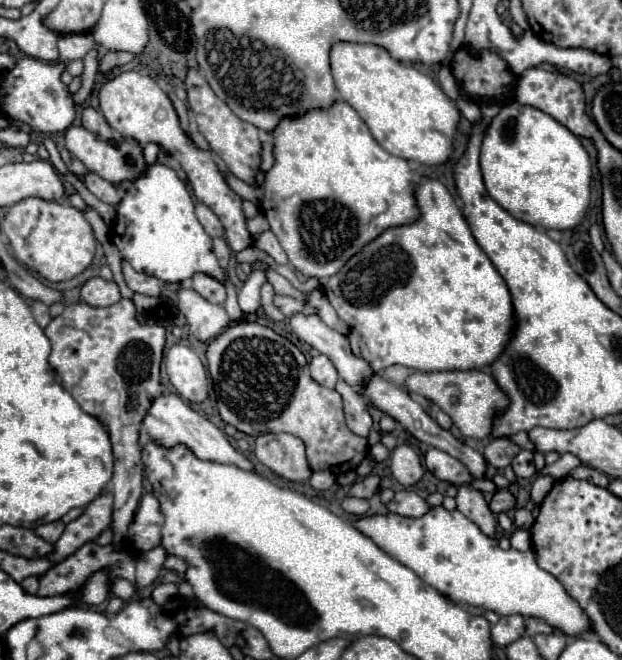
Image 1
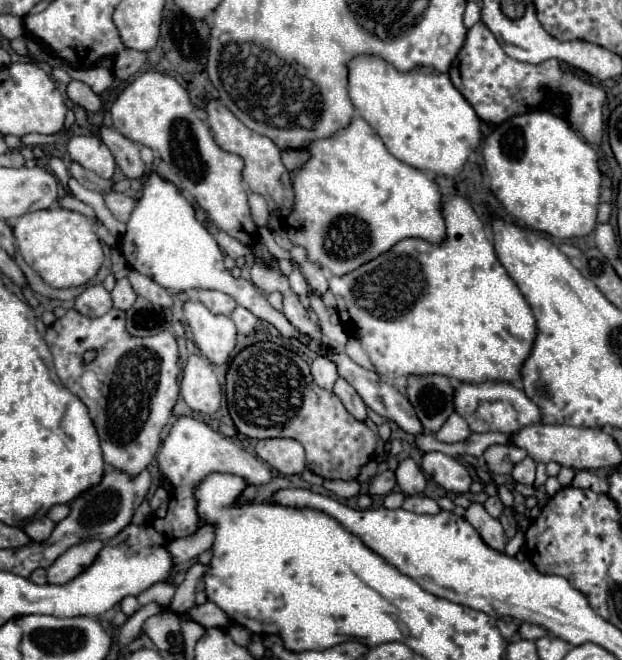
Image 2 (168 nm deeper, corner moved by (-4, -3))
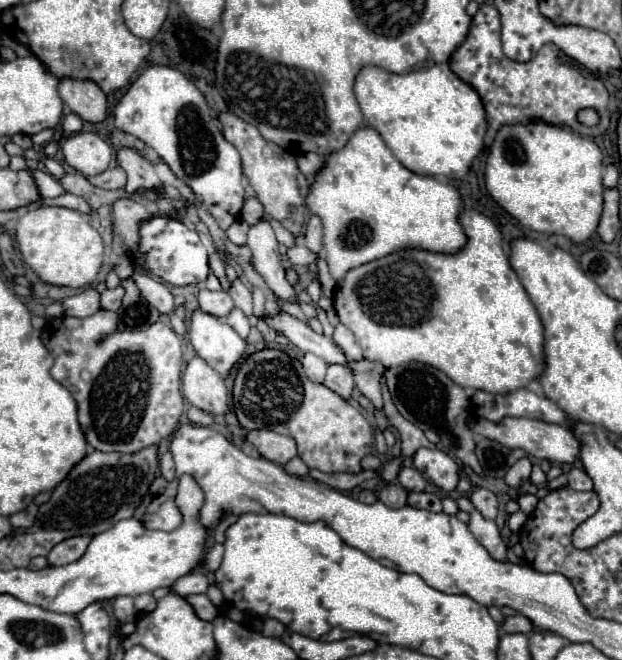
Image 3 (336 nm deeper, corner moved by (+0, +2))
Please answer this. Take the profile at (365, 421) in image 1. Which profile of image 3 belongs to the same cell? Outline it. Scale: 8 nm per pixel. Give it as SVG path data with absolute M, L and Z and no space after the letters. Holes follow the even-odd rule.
M332 364L332 366L328 366L328 374L326 374L326 380L324 380L324 386L334 390L344 400L350 400L352 398L352 390L354 390L354 378L344 366Z

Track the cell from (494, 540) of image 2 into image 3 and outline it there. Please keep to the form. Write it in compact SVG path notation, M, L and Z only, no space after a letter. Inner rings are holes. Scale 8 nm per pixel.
M472 510L468 528L476 536L476 540L492 554L492 558L496 558L500 562L506 560L506 544L502 542L494 520L486 520L478 510Z

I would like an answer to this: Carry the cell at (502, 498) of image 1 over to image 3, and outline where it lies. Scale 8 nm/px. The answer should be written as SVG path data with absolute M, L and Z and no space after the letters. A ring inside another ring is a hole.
M476 488L476 490L472 492L470 500L472 500L474 508L476 508L484 518L490 518L490 520L496 518L496 514L498 514L498 500L496 500L496 496L494 496L490 490L486 490L486 488Z

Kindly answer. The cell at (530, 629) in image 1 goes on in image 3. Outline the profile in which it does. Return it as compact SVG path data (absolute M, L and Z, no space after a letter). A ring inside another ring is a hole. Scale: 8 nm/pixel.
M514 614L514 616L510 616L510 618L504 620L502 630L504 630L504 632L522 632L522 634L530 634L530 632L534 630L534 626L532 626L532 622L530 622L526 616Z

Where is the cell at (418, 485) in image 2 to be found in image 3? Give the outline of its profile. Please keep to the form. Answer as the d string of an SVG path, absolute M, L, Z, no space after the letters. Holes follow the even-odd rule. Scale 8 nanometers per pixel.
M402 468L400 474L398 474L398 482L406 488L406 490L416 490L416 492L422 492L424 486L426 486L426 480L424 476L416 470L416 468Z

